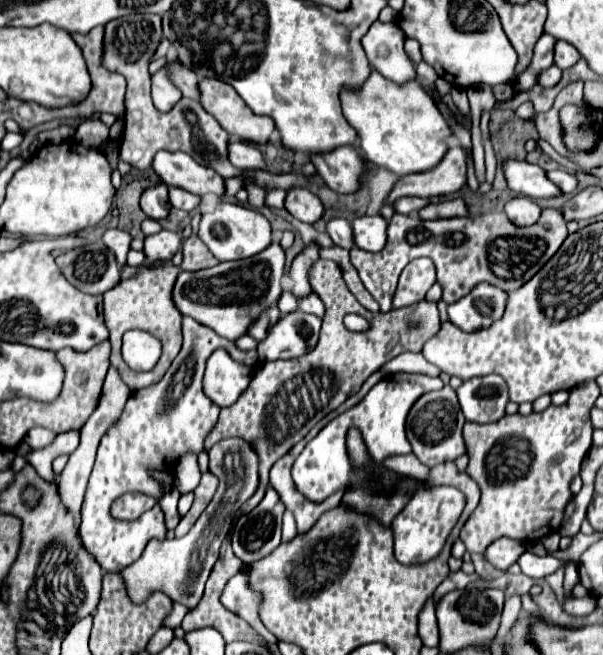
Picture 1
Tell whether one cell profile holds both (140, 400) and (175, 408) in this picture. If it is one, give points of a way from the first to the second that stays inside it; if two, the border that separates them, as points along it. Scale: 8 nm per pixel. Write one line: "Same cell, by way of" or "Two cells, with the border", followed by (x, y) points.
Same cell, by way of (158, 400)

